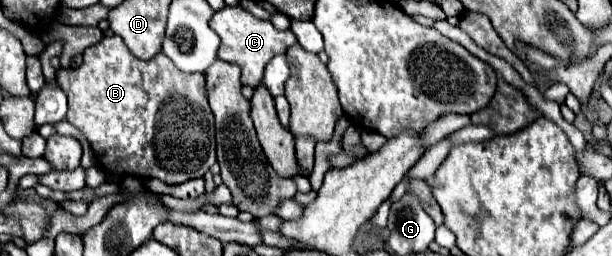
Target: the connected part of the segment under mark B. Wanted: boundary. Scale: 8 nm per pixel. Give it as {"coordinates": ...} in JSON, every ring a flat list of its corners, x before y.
{"coordinates":[[110,36,104,38,100,44,96,44,94,48,88,48,84,52,84,62,78,68,60,68,58,70,58,86,64,90,64,94,68,96,68,116,66,120,76,126,86,140,92,146,92,152,96,156,96,166,106,172,106,174,116,174,116,176,138,176,138,178,158,178,166,184,182,184,194,178,202,178,210,166,216,162,216,144,214,144,214,116,212,110,208,106,208,98,206,98,206,86,204,86,204,74,184,74,178,72,178,68,174,68,174,64,170,64,170,60,166,60,166,56,156,54,152,60,140,60,136,58,124,44,124,40,120,36]]}

